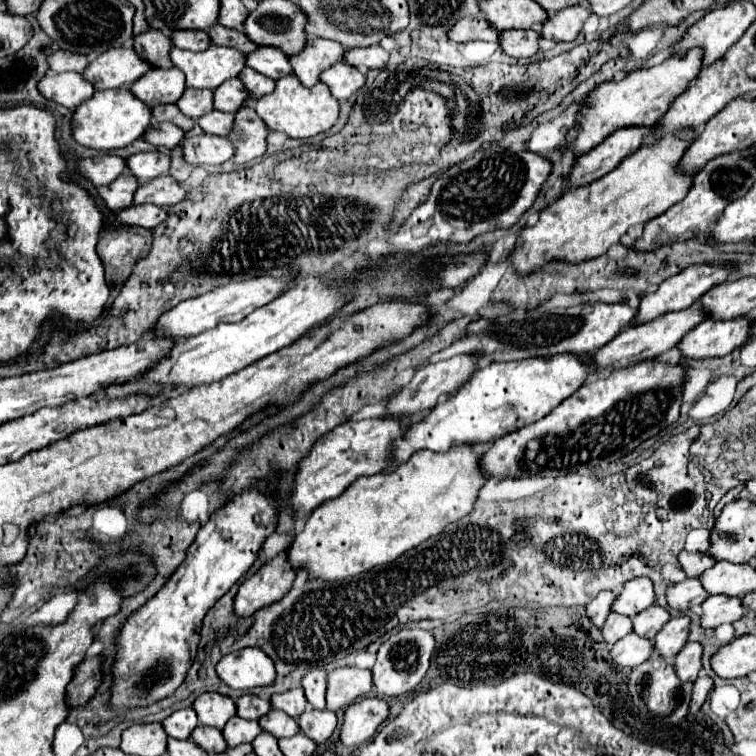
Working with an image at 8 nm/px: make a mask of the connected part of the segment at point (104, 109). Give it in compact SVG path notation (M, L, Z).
M109 89L109 91L95 91L91 99L81 103L73 115L73 135L77 143L97 149L109 151L127 147L133 141L141 139L145 131L151 127L151 107L137 99L129 89Z

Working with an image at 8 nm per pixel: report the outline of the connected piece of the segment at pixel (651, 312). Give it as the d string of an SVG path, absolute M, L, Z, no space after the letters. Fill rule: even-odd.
M697 265L697 267L687 267L685 271L665 279L657 291L651 291L647 295L641 297L641 303L639 303L639 309L637 309L637 315L631 319L631 323L627 327L635 327L635 325L641 325L641 323L649 323L665 313L671 313L671 311L681 311L685 307L691 307L693 303L699 301L699 297L703 293L707 293L713 285L717 283L723 283L725 279L729 279L731 275L731 269L727 267L717 267L717 265Z

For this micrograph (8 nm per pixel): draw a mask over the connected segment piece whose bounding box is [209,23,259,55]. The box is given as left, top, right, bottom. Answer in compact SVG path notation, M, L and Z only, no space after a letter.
M219 23L209 29L209 37L213 39L213 43L225 45L225 47L235 47L235 49L239 49L245 55L249 55L249 53L259 49L259 45L255 45L243 31L229 29L229 27L223 27Z

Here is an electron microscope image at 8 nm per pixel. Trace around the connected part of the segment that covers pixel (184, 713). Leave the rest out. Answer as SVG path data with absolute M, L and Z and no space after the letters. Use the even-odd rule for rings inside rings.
M193 707L175 711L173 715L169 715L163 721L163 729L167 731L167 735L175 737L175 739L189 739L197 725L199 725L199 721L197 721L197 713L193 711Z

